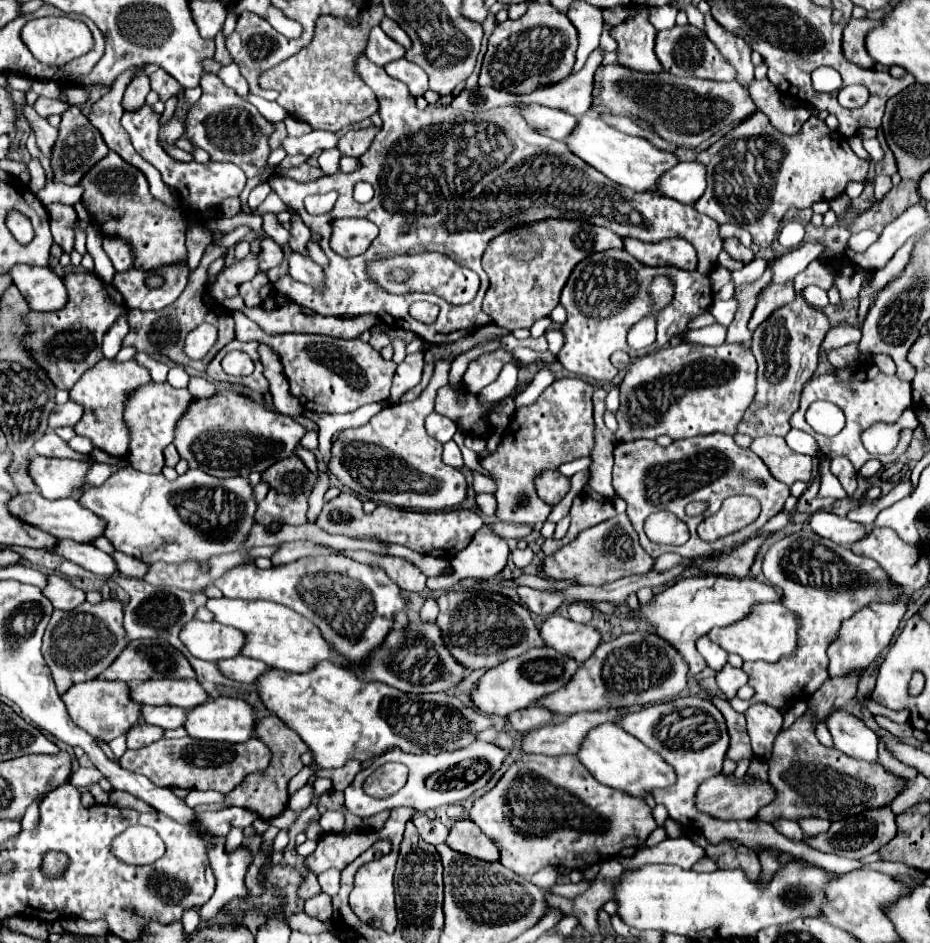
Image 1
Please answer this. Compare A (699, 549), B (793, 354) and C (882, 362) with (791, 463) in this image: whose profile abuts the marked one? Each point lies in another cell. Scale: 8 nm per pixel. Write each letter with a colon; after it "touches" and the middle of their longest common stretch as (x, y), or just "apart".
A: touches (768, 468)
B: touches (769, 435)
C: apart

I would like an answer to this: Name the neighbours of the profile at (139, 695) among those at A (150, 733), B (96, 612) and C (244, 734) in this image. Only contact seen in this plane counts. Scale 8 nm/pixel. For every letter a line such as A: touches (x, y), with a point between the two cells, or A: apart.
A: apart
B: apart
C: touches (200, 704)

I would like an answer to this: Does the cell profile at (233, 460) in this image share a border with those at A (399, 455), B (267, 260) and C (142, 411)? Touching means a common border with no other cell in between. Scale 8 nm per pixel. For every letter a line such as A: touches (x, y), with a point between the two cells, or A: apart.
A: apart
B: apart
C: touches (179, 420)

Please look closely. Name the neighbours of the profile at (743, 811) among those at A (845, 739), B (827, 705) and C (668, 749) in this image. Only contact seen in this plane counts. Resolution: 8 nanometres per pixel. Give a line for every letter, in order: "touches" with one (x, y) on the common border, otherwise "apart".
A: apart
B: touches (768, 802)
C: touches (710, 814)

